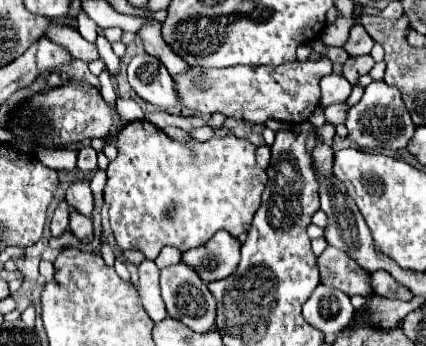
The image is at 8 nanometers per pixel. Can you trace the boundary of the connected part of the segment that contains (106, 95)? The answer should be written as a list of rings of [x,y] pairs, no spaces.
[[[103,70],[99,75],[100,85],[101,85],[101,95],[108,102],[109,106],[112,108],[116,107],[117,95],[110,81],[110,73],[108,70]]]

